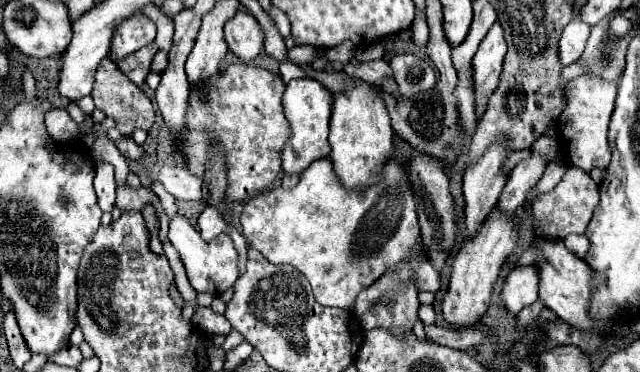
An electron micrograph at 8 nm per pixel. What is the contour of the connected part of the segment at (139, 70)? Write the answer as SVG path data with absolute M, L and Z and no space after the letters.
M156 43L146 45L146 47L142 47L142 49L138 49L136 53L130 53L130 55L126 55L126 57L118 59L116 65L118 65L118 69L124 71L138 87L142 87L146 75L150 73L150 63L152 63L156 51L158 51Z

